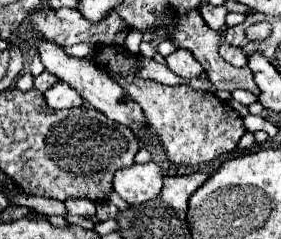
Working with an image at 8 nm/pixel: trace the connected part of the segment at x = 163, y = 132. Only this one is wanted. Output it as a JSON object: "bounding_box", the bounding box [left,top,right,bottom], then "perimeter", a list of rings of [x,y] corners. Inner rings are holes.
{"bounding_box":[96,45,246,165],"perimeter":[[[104,45],[100,47],[96,61],[106,71],[122,73],[122,79],[116,81],[142,107],[148,119],[148,131],[162,141],[168,159],[176,165],[200,165],[220,157],[222,153],[230,153],[246,133],[242,117],[230,105],[226,109],[226,105],[214,93],[198,91],[190,85],[170,87],[156,81],[138,79],[134,73],[140,67],[140,57],[132,55],[126,47]]]}

